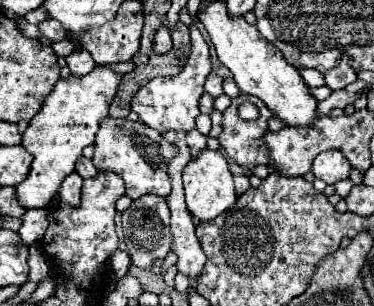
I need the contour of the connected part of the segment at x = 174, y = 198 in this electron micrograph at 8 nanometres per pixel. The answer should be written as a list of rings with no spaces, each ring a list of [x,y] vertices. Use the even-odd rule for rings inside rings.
[[[172,178],[174,186],[170,192],[170,198],[166,198],[170,212],[172,212],[172,236],[174,244],[172,250],[178,254],[178,272],[186,274],[188,278],[198,278],[202,274],[206,256],[200,248],[200,242],[196,238],[196,224],[192,220],[192,214],[186,210],[184,202],[184,188],[182,178]]]

